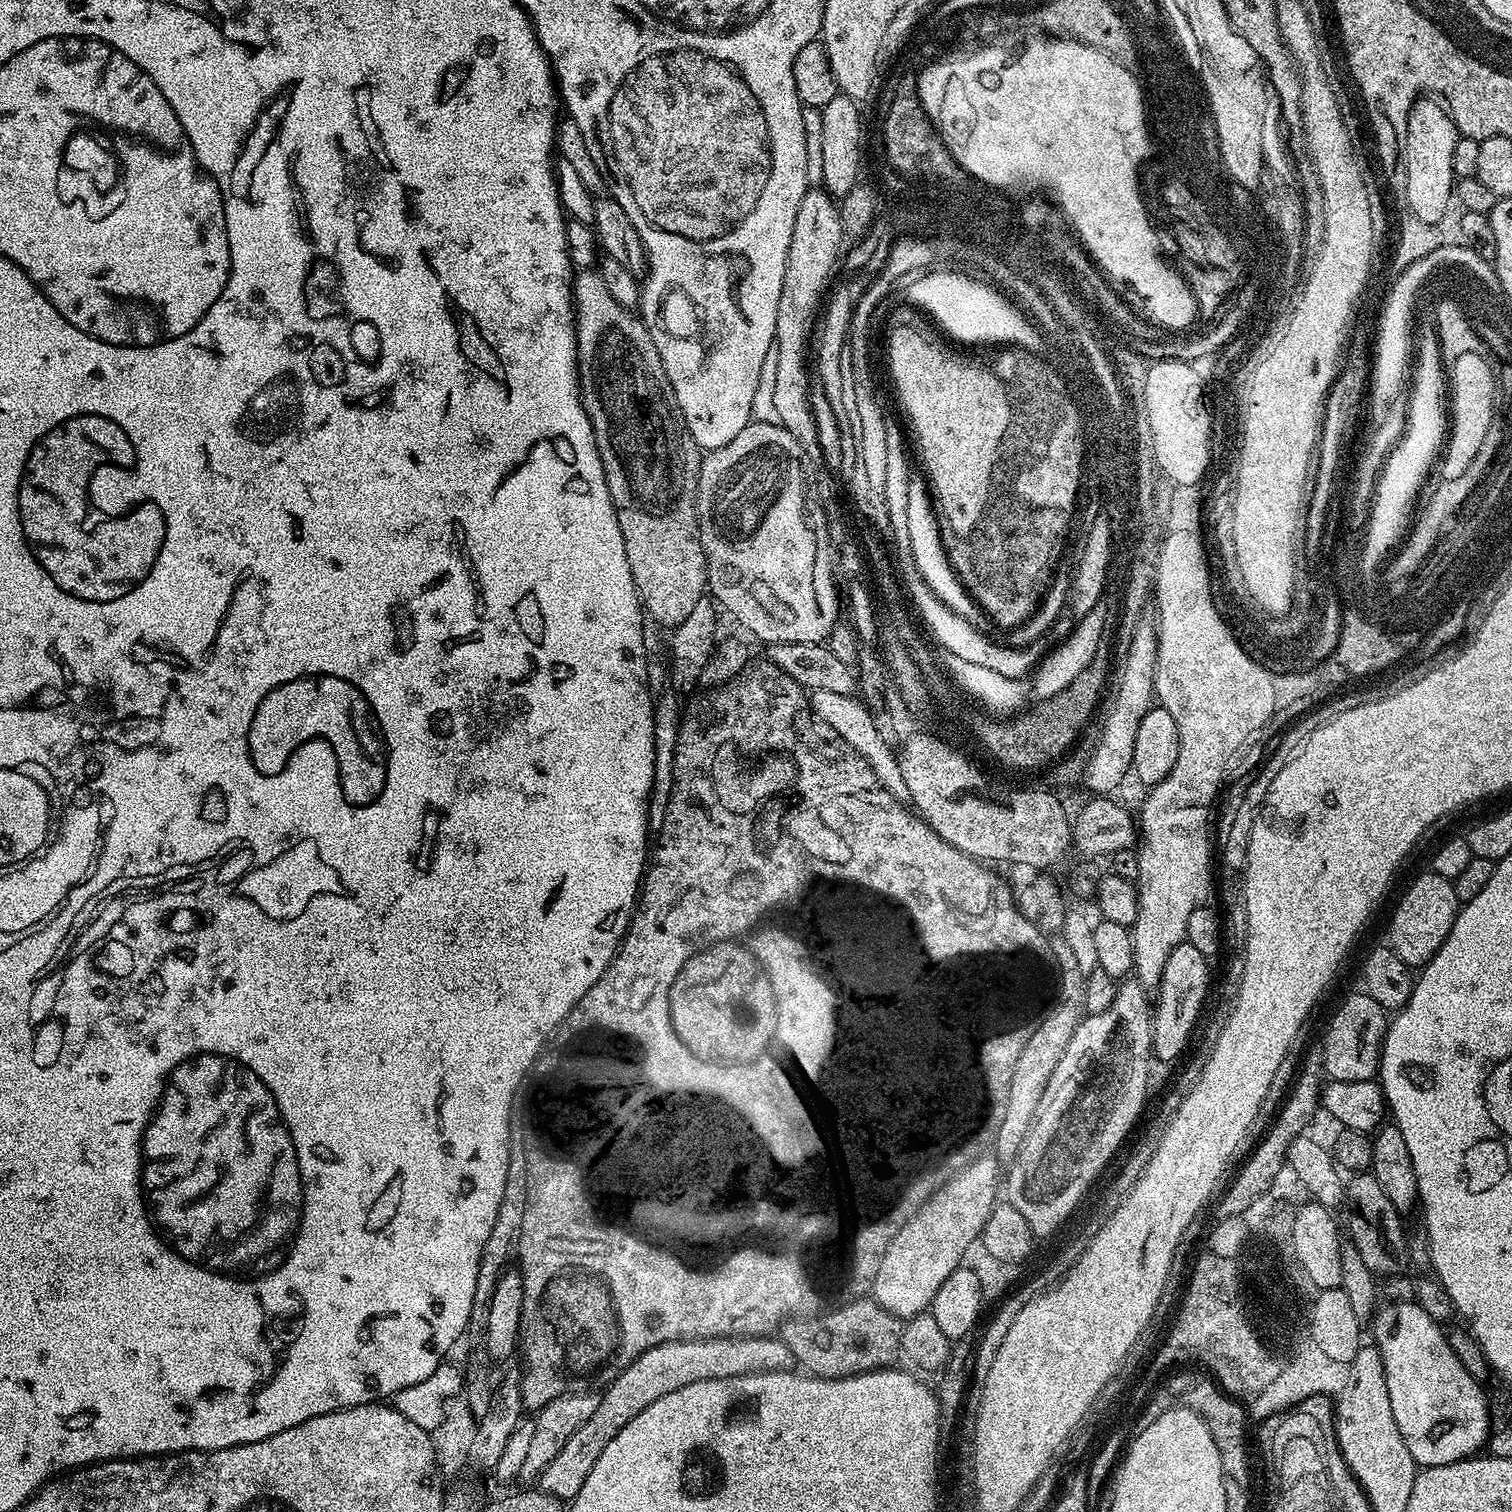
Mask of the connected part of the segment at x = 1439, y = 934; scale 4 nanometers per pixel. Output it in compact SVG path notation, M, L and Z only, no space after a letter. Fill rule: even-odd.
M1425 870L1397 902L1392 912L1392 921L1388 924L1387 943L1403 964L1408 965L1409 969L1419 970L1430 963L1434 954L1438 954L1461 907L1462 902L1454 894L1452 881L1442 878L1437 872Z

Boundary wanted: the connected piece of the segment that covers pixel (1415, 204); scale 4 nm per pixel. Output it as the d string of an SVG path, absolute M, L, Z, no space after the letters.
M1421 98L1412 105L1408 115L1403 161L1406 170L1406 190L1403 199L1408 200L1407 211L1412 213L1422 222L1433 226L1439 225L1439 220L1448 212L1448 203L1454 200L1454 150L1458 139L1458 131L1448 109L1439 99Z

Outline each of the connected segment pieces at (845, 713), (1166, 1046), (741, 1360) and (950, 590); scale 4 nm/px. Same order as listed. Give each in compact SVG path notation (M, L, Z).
M831 690L811 691L809 705L813 715L828 727L855 755L862 757L874 770L881 788L902 806L911 803L910 791L902 775L899 755L881 738L874 726L873 716L862 700L855 695L837 694Z
M1187 942L1179 944L1166 958L1166 966L1162 970L1162 978L1158 985L1160 1001L1155 1001L1152 1013L1152 1051L1155 1059L1176 1060L1184 1052L1188 1039L1192 1036L1192 1027L1201 1019L1199 1008L1202 1000L1209 995L1208 990L1209 961L1194 946Z
M767 1335L709 1336L706 1340L671 1340L654 1348L648 1348L634 1363L626 1366L618 1375L611 1377L609 1384L612 1385L605 1392L599 1393L600 1401L594 1414L590 1414L590 1418L586 1418L586 1422L582 1422L582 1426L578 1426L578 1430L574 1430L574 1434L570 1434L570 1438L566 1438L566 1446L562 1446L562 1450L558 1450L554 1462L550 1462L550 1466L546 1466L546 1470L542 1470L542 1474L538 1477L539 1491L550 1494L561 1502L572 1501L578 1494L578 1490L582 1490L586 1478L590 1475L590 1470L594 1470L594 1462L598 1462L602 1450L606 1450L610 1438L614 1438L614 1434L618 1434L618 1430L622 1430L622 1426L626 1426L626 1422L630 1422L630 1418L642 1414L642 1410L646 1410L646 1406L650 1406L650 1402L658 1402L658 1398L663 1398L665 1394L674 1394L674 1390L682 1390L682 1386L690 1386L690 1382L706 1382L710 1378L734 1378L755 1372L786 1372L795 1369L797 1362L794 1354L790 1354L790 1350L785 1346L783 1340L768 1339L772 1338Z
M913 470L910 474L910 490L906 505L906 523L910 530L910 550L914 554L918 574L926 582L926 586L947 606L958 618L970 622L970 626L984 630L989 627L990 621L984 611L976 605L967 588L964 587L956 572L953 570L944 550L941 536L942 524L938 519L937 509L934 507L933 497L930 495L930 485L919 471Z

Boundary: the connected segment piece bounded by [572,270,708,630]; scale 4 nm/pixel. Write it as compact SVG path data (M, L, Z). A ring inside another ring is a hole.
M580 270L575 273L572 282L572 303L576 313L576 367L580 370L580 402L592 423L592 433L596 439L596 449L602 462L602 470L606 474L606 482L610 490L612 505L618 518L618 530L622 530L622 542L626 546L626 562L630 562L630 574L634 578L636 592L640 595L640 603L647 619L661 624L667 630L674 630L694 610L700 600L705 599L708 587L708 559L702 550L700 541L700 520L696 516L696 487L700 477L702 450L694 442L690 430L686 426L686 418L682 418L682 410L678 406L678 398L670 386L670 378L666 378L666 370L662 366L662 358L654 346L654 338L646 330L643 320L633 309L624 308L610 290L606 290L606 282L602 282L599 271Z

